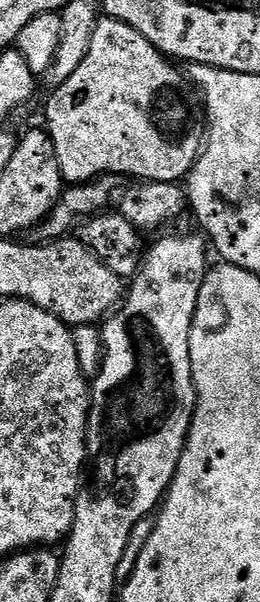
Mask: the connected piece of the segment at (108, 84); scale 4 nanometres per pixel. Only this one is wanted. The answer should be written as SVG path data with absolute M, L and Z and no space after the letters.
M104 18L99 21L96 29L93 30L89 52L82 60L81 65L74 71L74 74L71 74L70 78L66 78L64 84L55 89L56 93L48 100L46 131L48 137L54 142L54 154L58 154L58 166L69 185L86 185L97 178L107 177L107 172L113 172L116 176L137 176L135 179L140 182L166 182L167 184L175 184L187 177L201 154L206 128L203 123L201 123L202 125L196 124L195 118L192 117L192 112L188 109L188 96L184 93L184 76L175 67L179 68L169 57L159 52L151 42L142 38L142 34L138 34L138 30L134 30L126 22L115 18Z

